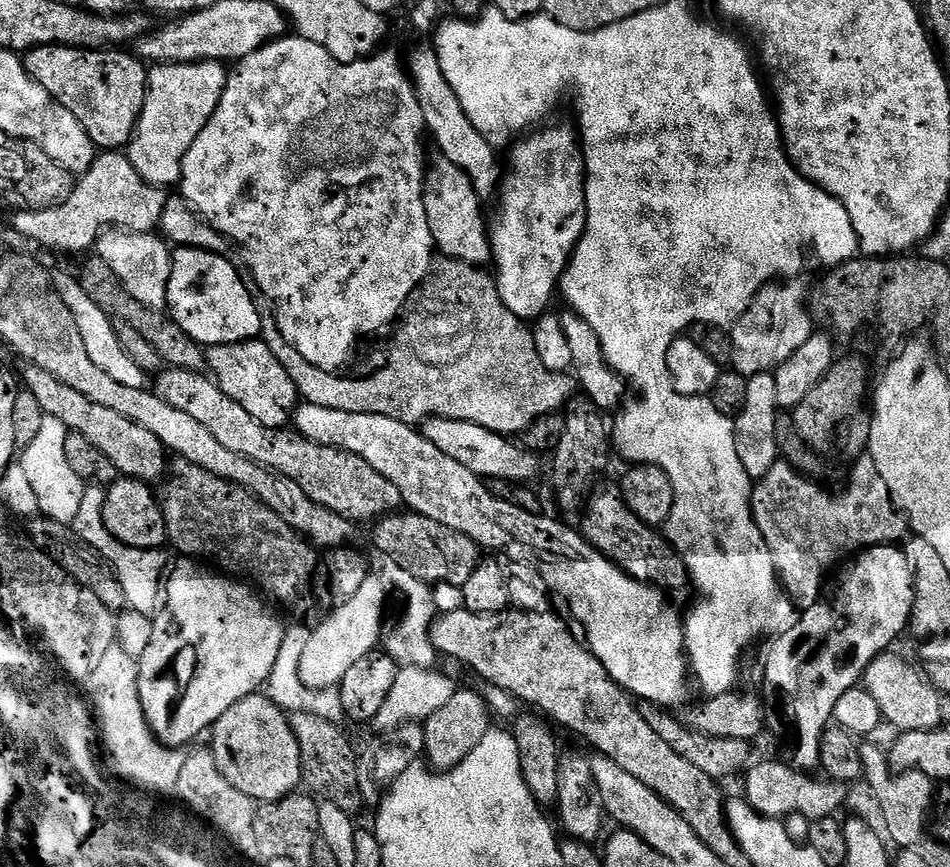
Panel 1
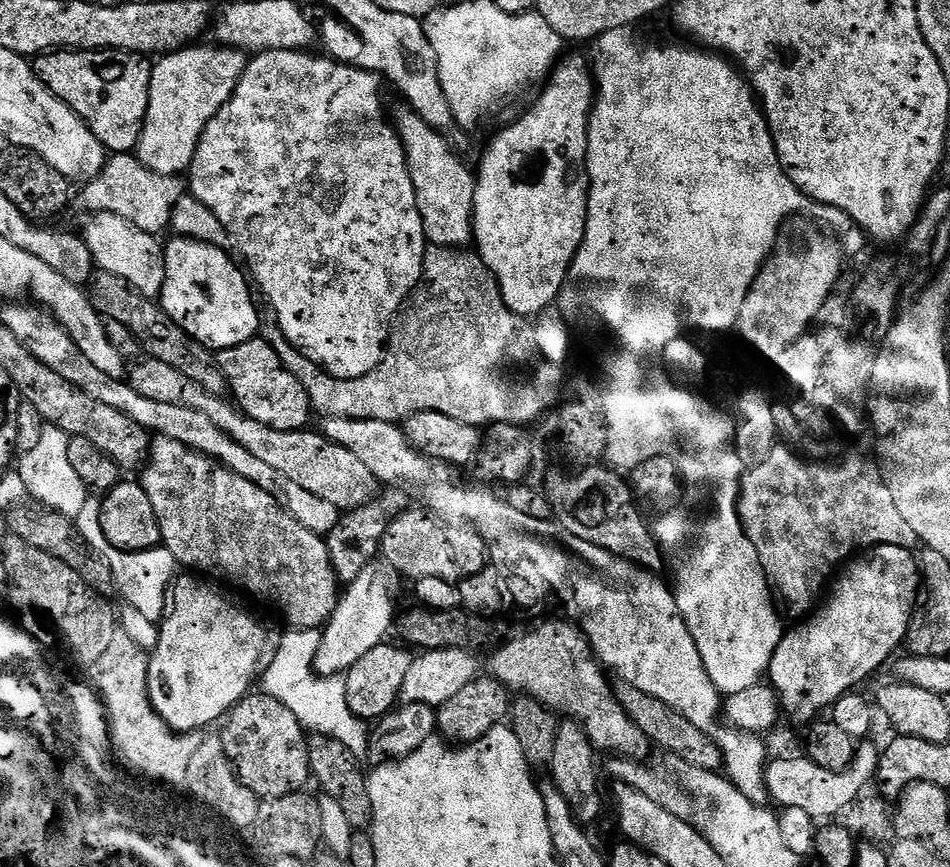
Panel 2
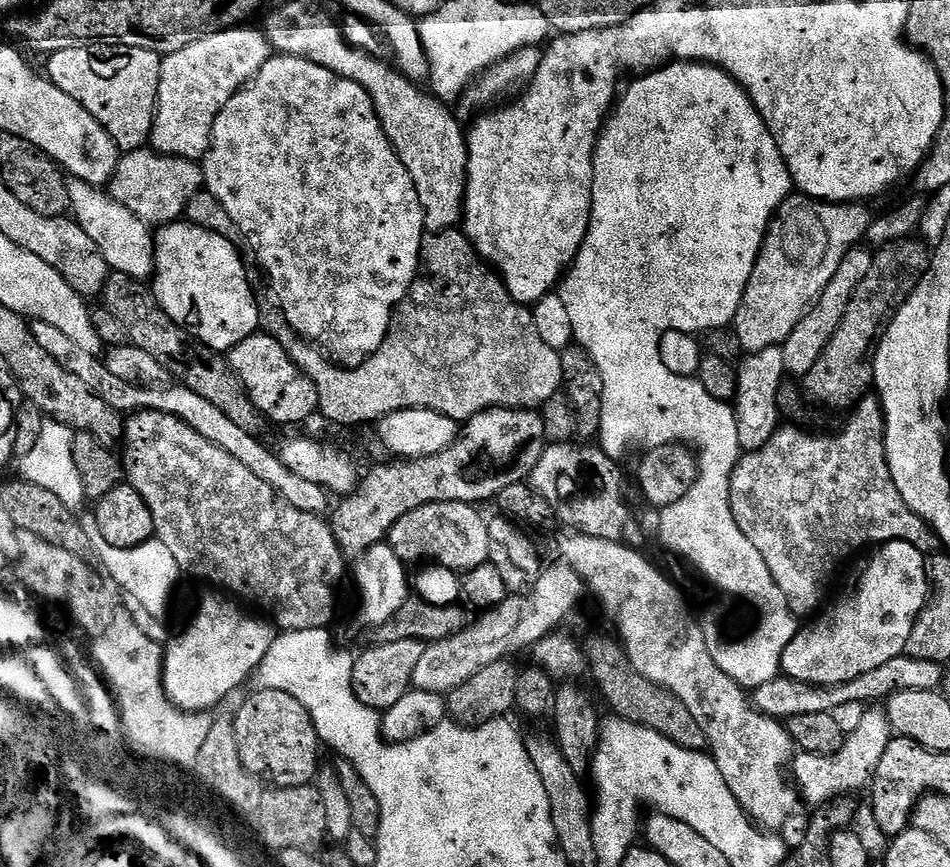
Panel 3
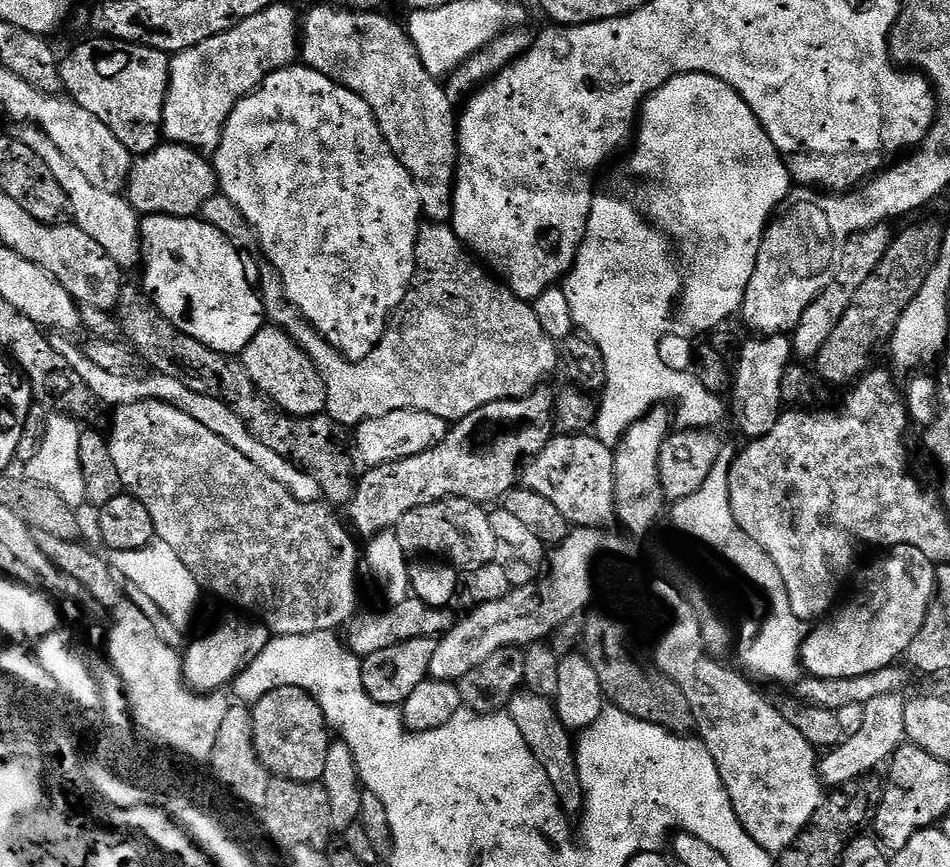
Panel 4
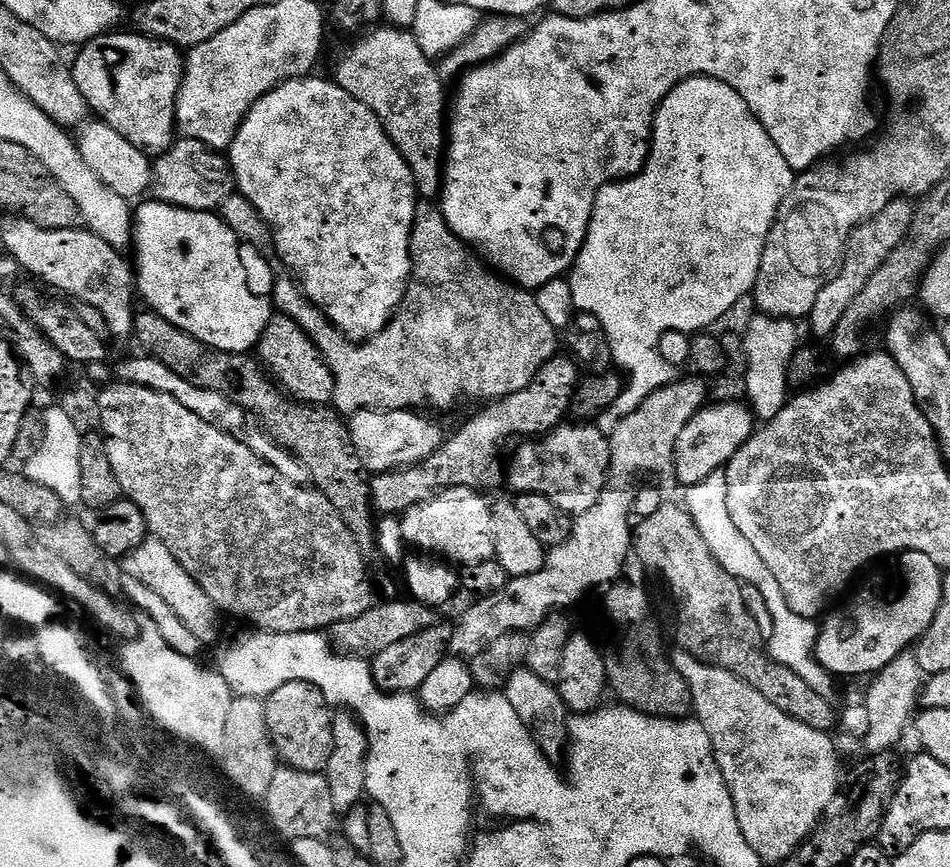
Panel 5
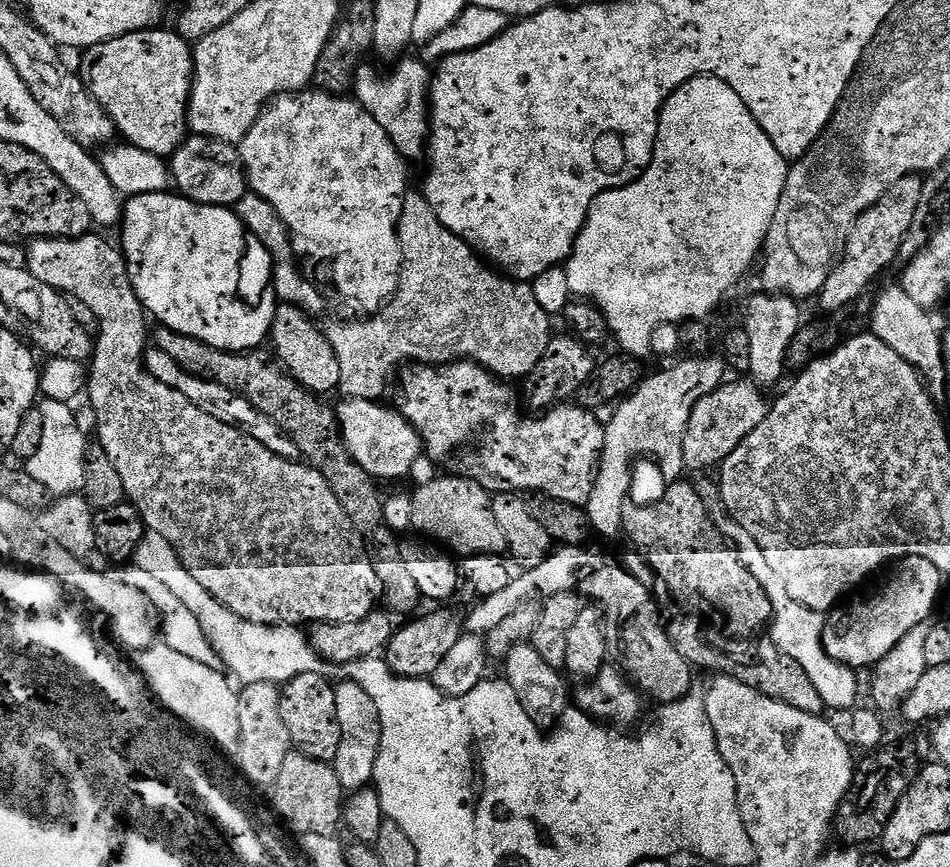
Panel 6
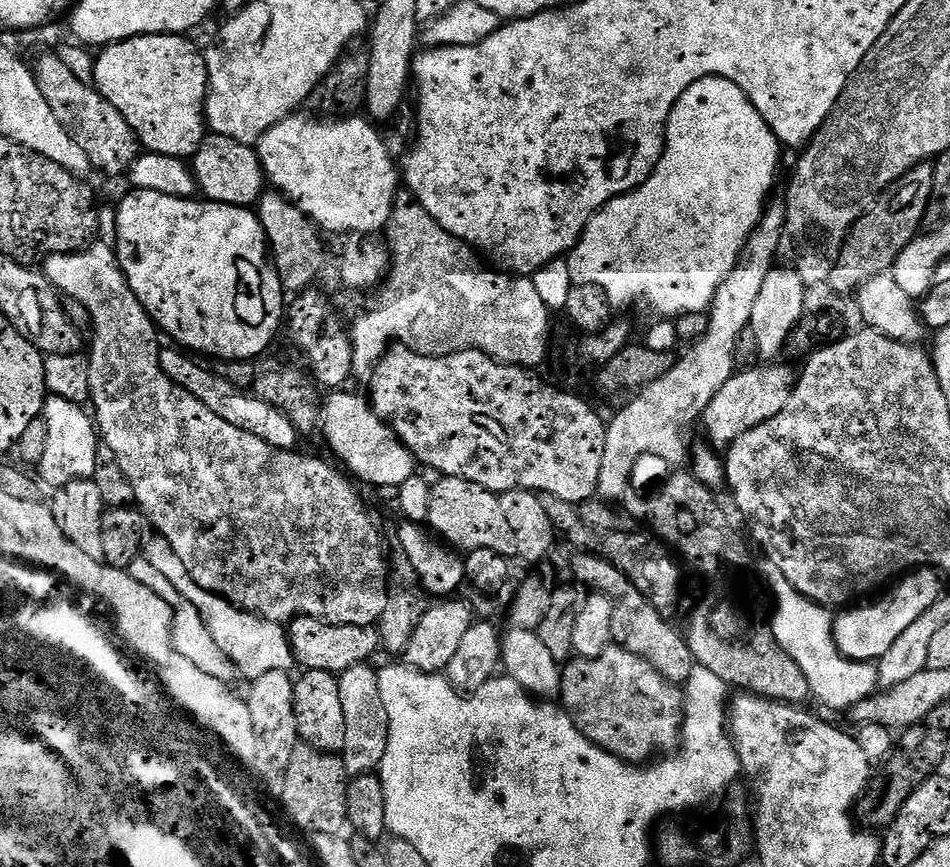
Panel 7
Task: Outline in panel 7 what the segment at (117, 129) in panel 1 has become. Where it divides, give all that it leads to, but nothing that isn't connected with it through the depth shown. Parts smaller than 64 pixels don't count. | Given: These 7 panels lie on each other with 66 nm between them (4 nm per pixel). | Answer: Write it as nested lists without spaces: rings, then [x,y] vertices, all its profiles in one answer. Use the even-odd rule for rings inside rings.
[[[184,34],[175,36],[139,36],[138,38],[130,38],[117,44],[101,47],[99,52],[100,57],[99,54],[95,57],[92,70],[91,79],[94,81],[94,87],[97,92],[102,94],[102,98],[106,98],[106,102],[110,102],[110,106],[114,106],[114,110],[118,110],[118,114],[122,114],[122,118],[126,118],[126,122],[130,122],[130,130],[134,130],[136,139],[140,141],[141,149],[145,153],[156,152],[159,156],[178,156],[181,158],[195,156],[206,135],[204,103],[208,97],[208,67],[204,61],[205,53],[196,49],[196,44],[192,41],[192,38]]]

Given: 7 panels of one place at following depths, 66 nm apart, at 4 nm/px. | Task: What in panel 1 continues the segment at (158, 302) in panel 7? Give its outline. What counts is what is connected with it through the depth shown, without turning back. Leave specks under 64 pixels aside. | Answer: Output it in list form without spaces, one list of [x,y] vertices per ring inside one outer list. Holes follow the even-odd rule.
[[[176,248],[172,253],[172,269],[170,270],[170,282],[168,283],[168,307],[173,320],[178,326],[182,326],[182,330],[186,330],[186,334],[190,334],[190,338],[194,338],[201,346],[211,346],[214,344],[241,344],[244,340],[254,340],[261,335],[262,332],[262,312],[256,309],[256,300],[248,293],[248,288],[244,285],[244,280],[240,277],[240,272],[227,260],[221,253],[216,250],[207,248]]]

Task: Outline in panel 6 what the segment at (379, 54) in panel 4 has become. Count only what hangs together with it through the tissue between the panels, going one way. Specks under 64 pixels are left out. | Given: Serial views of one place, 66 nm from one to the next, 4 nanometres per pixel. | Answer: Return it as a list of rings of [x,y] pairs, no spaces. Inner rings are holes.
[[[401,59],[393,67],[397,68],[388,73],[379,72],[378,69],[371,68],[371,66],[360,68],[356,75],[354,96],[358,103],[378,122],[378,126],[382,126],[382,130],[386,130],[390,142],[394,142],[394,146],[400,151],[400,155],[404,157],[405,161],[413,162],[412,160],[423,161],[428,150],[430,135],[430,68],[423,59],[408,59]]]

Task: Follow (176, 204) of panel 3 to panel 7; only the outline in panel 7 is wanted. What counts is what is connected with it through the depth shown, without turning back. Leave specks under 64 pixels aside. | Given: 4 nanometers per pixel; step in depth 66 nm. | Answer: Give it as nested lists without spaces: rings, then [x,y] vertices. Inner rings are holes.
[[[215,134],[205,135],[196,155],[191,157],[190,167],[203,199],[214,204],[252,208],[266,191],[264,167],[260,164],[257,149],[234,138]]]

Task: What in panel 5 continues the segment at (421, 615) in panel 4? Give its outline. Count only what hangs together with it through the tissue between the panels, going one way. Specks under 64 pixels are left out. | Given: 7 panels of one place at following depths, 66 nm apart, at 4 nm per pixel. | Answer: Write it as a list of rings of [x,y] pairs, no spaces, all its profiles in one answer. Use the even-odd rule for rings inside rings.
[[[392,598],[388,604],[373,603],[372,607],[366,610],[358,618],[350,621],[338,622],[330,629],[330,644],[337,653],[357,658],[371,658],[382,654],[389,646],[402,642],[402,638],[414,638],[414,634],[422,634],[426,630],[437,627],[437,609],[426,606],[422,602],[411,598]]]

